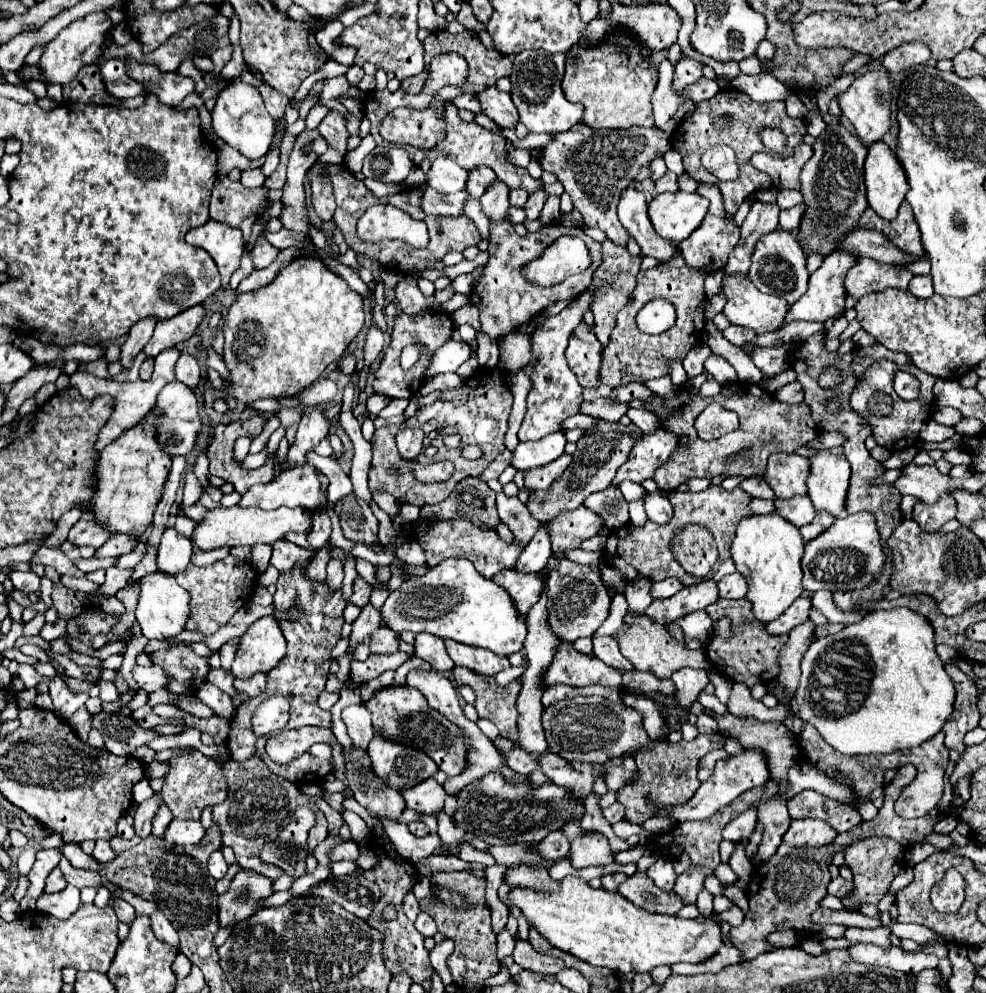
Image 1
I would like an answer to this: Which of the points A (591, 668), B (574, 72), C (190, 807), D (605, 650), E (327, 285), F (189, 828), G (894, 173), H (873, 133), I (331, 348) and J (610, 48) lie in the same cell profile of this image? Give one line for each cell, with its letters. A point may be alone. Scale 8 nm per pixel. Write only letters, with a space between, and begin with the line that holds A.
A
B J
C
D
E I
F
G
H

